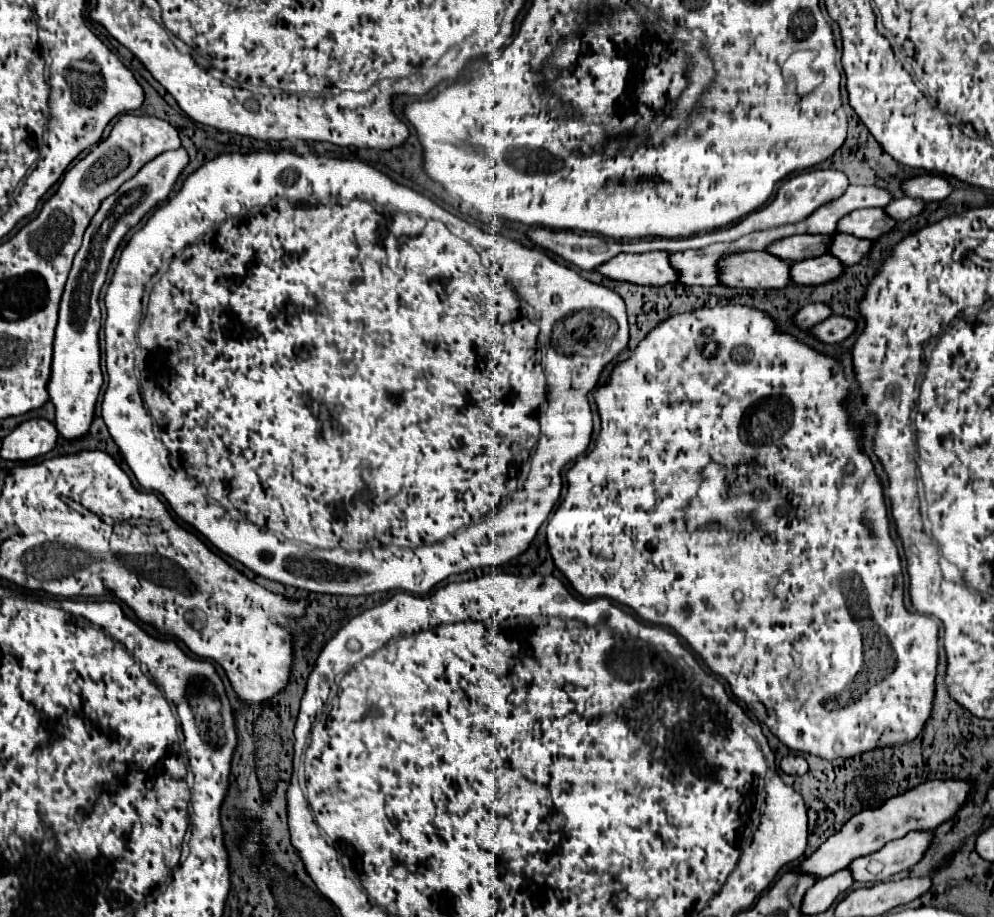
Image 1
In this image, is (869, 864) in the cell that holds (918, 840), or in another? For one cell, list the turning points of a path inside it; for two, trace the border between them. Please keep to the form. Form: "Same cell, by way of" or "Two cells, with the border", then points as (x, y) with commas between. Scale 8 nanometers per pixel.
Same cell, by way of (872, 860)

